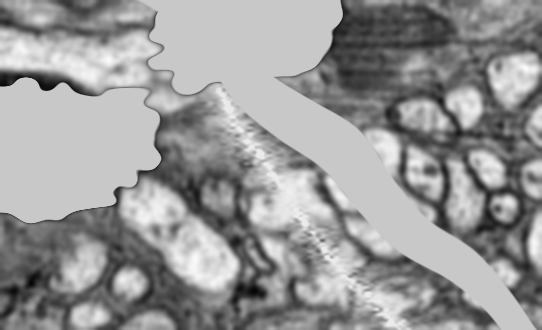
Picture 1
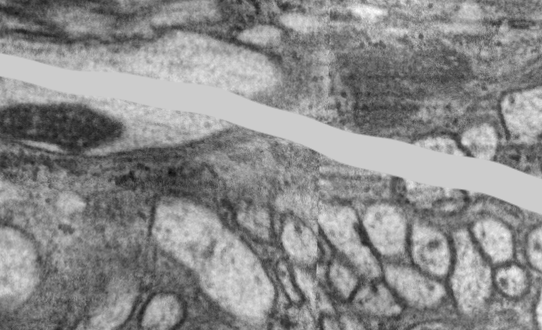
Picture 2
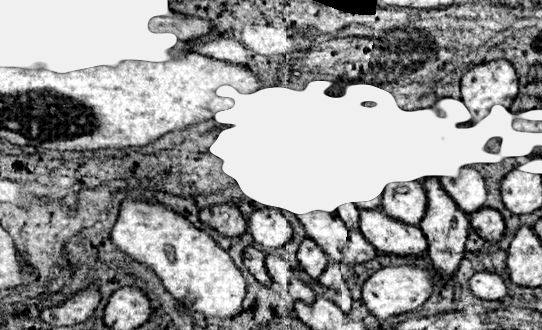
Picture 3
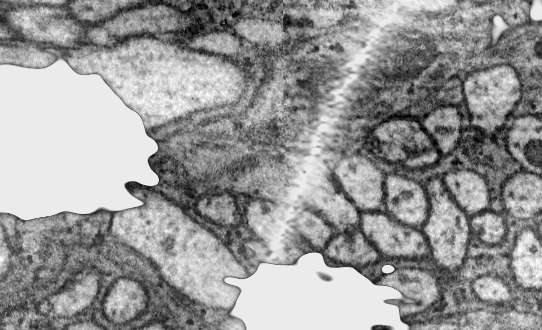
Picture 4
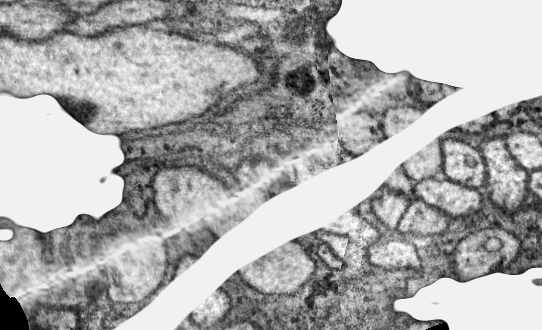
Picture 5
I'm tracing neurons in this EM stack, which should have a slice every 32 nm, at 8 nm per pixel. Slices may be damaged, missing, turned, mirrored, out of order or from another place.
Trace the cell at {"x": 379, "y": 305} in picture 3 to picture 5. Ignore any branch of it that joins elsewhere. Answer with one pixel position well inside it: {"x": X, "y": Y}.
{"x": 482, "y": 253}

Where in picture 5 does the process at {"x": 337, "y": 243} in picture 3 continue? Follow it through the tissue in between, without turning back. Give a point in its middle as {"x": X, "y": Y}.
{"x": 361, "y": 134}

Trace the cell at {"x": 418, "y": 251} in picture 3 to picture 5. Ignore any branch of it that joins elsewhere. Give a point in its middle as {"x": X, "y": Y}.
{"x": 460, "y": 200}

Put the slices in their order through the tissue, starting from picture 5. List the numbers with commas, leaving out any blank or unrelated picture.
5, 1, 2, 4, 3

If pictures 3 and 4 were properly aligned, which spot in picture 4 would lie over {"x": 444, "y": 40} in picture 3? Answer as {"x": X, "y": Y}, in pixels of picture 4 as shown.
{"x": 447, "y": 45}

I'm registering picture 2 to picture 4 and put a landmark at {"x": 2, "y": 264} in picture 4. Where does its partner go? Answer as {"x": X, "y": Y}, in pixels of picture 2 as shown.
{"x": 35, "y": 289}

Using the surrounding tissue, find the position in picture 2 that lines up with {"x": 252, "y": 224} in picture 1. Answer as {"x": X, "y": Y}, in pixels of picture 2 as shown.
{"x": 285, "y": 248}

